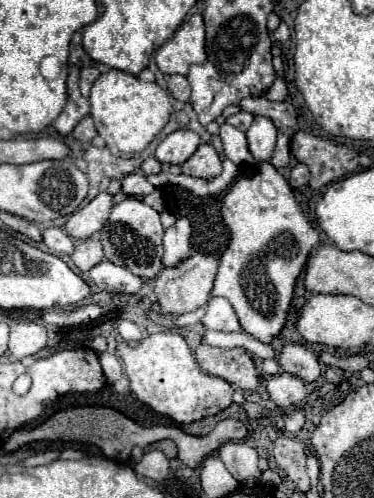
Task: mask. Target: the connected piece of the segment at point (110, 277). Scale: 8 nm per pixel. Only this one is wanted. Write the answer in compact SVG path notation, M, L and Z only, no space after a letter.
M101 261L97 263L91 271L89 277L93 283L107 293L137 293L143 287L143 279L133 275L129 269L113 265L111 261Z

